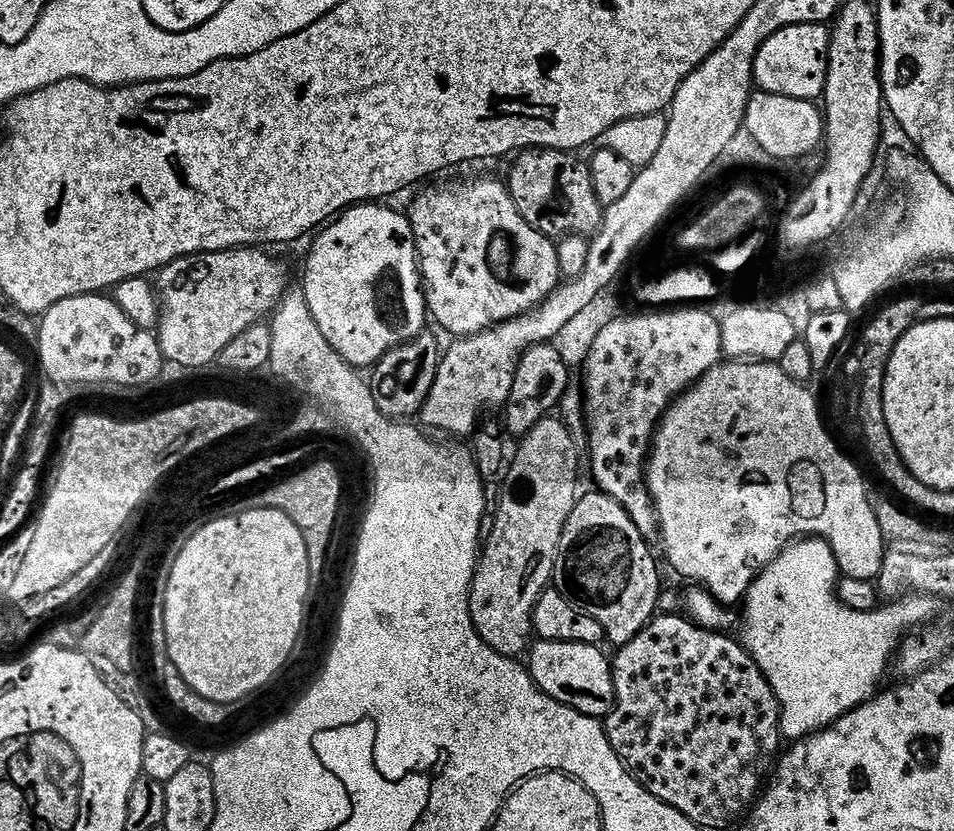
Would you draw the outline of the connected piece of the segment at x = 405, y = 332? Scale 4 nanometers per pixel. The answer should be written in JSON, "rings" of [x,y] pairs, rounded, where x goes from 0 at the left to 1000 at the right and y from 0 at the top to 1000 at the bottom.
{"rings":[[[383,243],[349,264],[330,285],[317,338],[333,397],[353,426],[374,440],[393,439],[425,407],[436,407],[442,398],[440,385],[419,385],[419,375],[428,371],[423,361],[445,357],[432,266],[403,248]]]}

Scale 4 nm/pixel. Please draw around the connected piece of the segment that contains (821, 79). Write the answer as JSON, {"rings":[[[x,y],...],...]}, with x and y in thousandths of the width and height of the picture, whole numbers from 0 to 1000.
{"rings":[[[847,25],[817,34],[800,53],[791,72],[789,97],[794,107],[818,117],[858,122],[864,113],[870,48],[869,32],[860,30],[860,26]]]}

